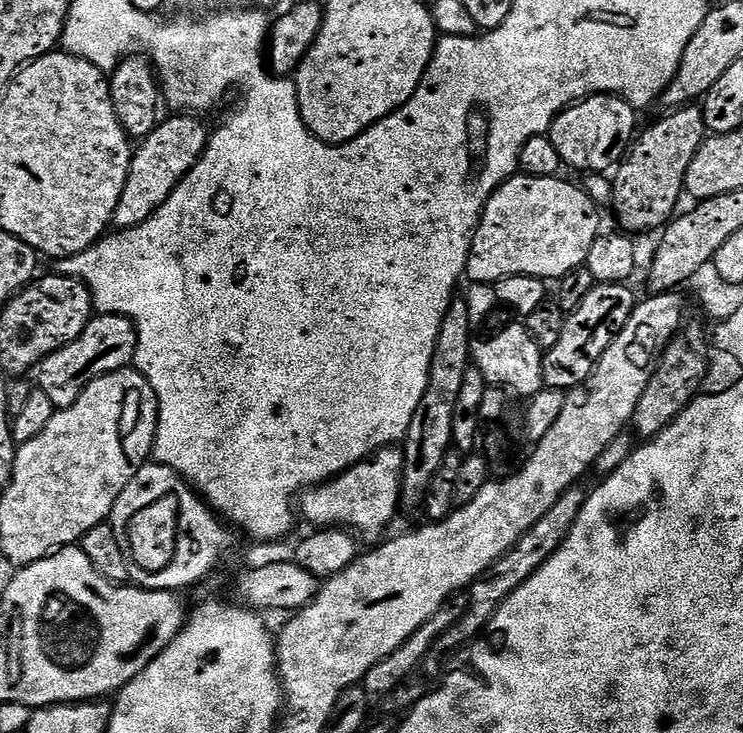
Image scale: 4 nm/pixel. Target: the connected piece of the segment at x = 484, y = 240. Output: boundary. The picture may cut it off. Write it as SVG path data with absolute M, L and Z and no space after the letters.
M517 174L509 176L501 184L500 189L486 202L476 224L476 233L472 235L467 279L488 286L495 286L502 278L511 276L533 276L545 282L556 282L561 276L570 274L570 270L587 265L590 246L594 246L597 236L602 232L601 209L579 183L571 184L568 180L560 179L559 175L536 177Z

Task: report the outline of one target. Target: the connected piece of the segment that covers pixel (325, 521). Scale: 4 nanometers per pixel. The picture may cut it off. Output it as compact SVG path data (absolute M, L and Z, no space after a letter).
M399 447L381 448L369 459L346 469L325 484L309 488L298 500L298 512L317 529L340 528L361 532L364 536L376 536L396 516L401 507L400 483L404 454Z

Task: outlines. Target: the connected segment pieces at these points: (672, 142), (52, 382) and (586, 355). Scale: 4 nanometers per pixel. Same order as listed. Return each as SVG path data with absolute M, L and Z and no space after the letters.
M685 106L664 114L657 124L652 124L648 129L641 131L633 139L625 157L615 169L612 185L612 199L610 208L616 211L616 220L619 227L625 233L637 234L652 231L655 228L663 228L677 215L681 207L680 196L685 195L684 179L686 170L694 158L694 154L700 149L700 144L706 139L704 127L704 114L699 107Z
M96 314L66 346L54 350L34 369L34 384L39 392L54 402L57 410L69 408L79 398L82 390L98 377L129 367L136 358L136 328L126 316L119 314Z
M627 283L597 284L590 290L590 294L586 294L586 298L582 298L582 302L573 312L567 313L558 342L554 342L554 346L543 353L544 387L571 390L586 383L602 354L606 354L622 326L630 322L630 314L634 314L638 296L628 287Z

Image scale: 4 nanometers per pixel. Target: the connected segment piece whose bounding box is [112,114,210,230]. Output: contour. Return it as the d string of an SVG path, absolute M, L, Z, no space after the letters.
M172 114L169 120L168 117L161 119L156 129L145 140L139 141L132 153L122 198L112 215L112 224L117 229L133 228L151 218L164 205L181 178L200 161L210 135L200 120L203 119L192 114Z

